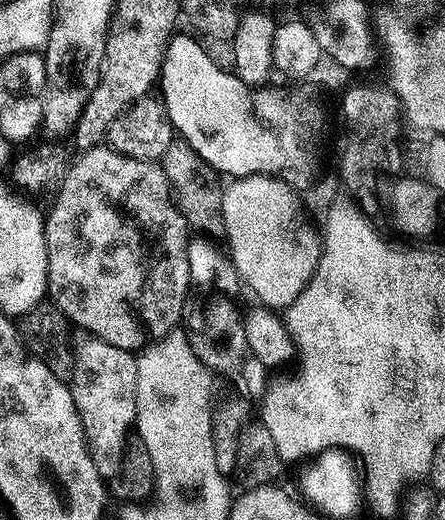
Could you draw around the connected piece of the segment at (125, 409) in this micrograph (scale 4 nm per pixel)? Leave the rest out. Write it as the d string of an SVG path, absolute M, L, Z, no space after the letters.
M84 331L73 337L72 351L74 371L69 381L70 393L80 414L86 442L90 445L90 457L103 478L117 477L122 471L122 455L126 452L128 437L138 418L138 362L135 353L120 350L120 346L112 346Z

